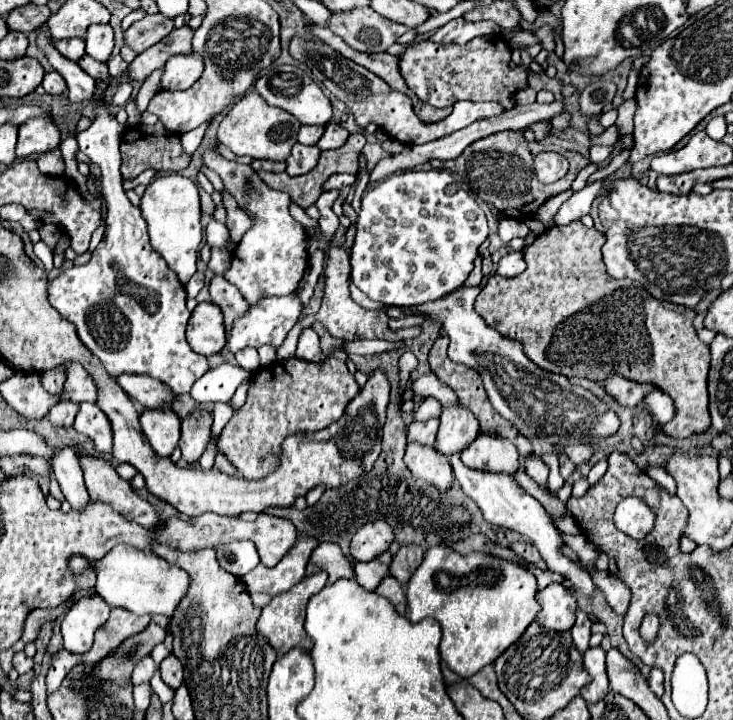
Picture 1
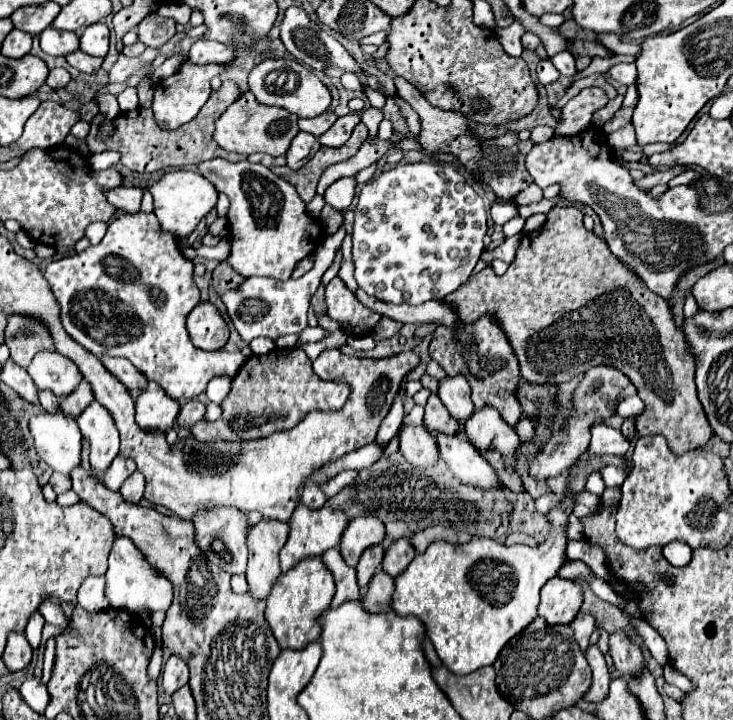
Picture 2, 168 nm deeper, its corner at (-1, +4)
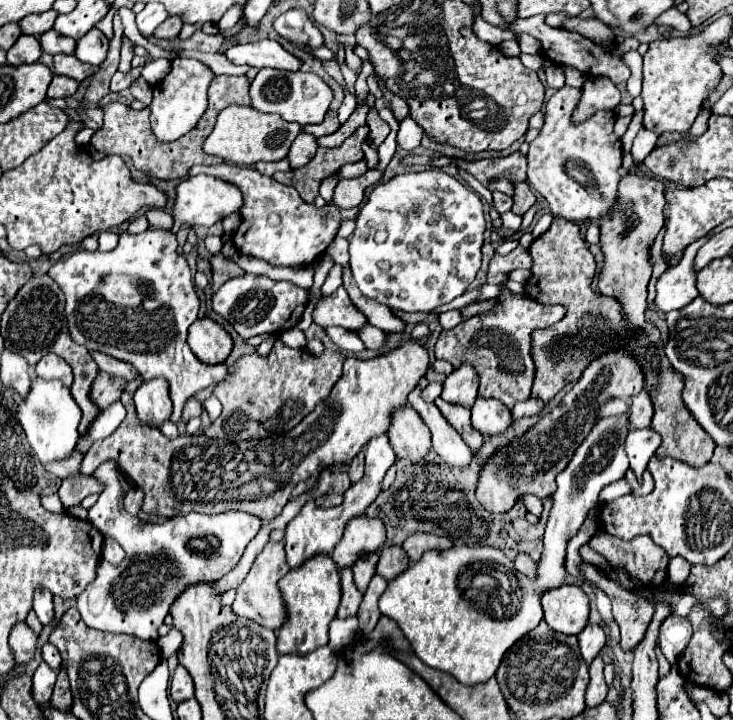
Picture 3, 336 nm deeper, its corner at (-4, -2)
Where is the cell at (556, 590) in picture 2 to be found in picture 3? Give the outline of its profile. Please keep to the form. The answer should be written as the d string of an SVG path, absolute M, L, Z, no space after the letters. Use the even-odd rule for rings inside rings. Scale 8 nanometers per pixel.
M560 585L542 595L542 611L552 631L578 635L588 625L590 599L576 585Z

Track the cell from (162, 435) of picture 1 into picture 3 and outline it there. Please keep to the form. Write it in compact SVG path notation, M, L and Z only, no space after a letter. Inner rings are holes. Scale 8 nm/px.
M166 379L144 381L132 395L138 419L146 425L158 427L172 415L172 401L168 397Z

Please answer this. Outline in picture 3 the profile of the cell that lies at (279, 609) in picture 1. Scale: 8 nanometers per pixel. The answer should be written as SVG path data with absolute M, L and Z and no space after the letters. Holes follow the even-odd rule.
M316 555L314 559L304 561L298 569L288 571L280 579L280 591L286 601L288 617L284 627L278 631L278 653L310 653L318 647L328 645L328 625L336 617L336 609L340 605L340 573L338 565L330 555Z

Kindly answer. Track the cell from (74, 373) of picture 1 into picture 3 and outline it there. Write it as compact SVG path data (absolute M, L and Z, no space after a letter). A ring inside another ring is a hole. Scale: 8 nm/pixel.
M54 353L44 355L44 357L36 363L34 371L36 371L40 377L44 377L44 379L58 379L58 381L62 381L66 387L72 385L72 369L70 369L70 365L68 365L62 357L58 357L58 355L54 355Z

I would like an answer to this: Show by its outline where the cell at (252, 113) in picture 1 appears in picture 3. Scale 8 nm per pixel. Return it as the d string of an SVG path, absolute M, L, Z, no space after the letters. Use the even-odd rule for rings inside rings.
M232 105L218 115L216 127L204 141L202 149L208 155L216 155L234 165L254 165L258 161L280 161L288 155L288 149L298 133L300 133L298 123L286 123L278 115L258 113L254 107Z

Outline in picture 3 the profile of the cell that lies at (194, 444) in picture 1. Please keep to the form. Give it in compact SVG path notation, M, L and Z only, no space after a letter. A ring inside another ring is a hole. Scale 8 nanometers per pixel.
M192 397L192 401L184 405L182 421L184 421L184 423L188 423L192 417L200 417L200 413L202 413L202 403L200 403L196 397Z

